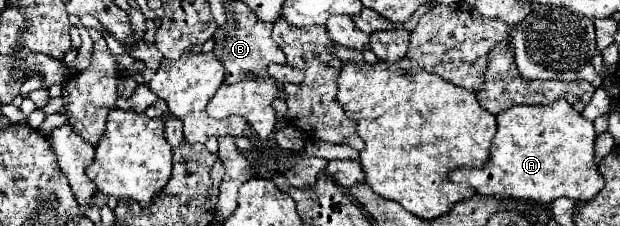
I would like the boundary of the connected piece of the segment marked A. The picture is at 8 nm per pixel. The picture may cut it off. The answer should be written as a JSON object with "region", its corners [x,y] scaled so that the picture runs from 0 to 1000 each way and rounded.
{"region":[[[895,442],[885,469],[827,469],[802,504],[802,593],[792,628],[792,681],[779,743],[734,743],[724,761],[727,805],[750,805],[766,832],[776,867],[821,867],[840,885],[860,885],[869,903],[885,903],[905,867],[924,885],[953,885],[973,832],[973,779],[956,726],[956,628],[963,593],[956,540],[944,531],[934,496],[921,478],[915,442]]]}

